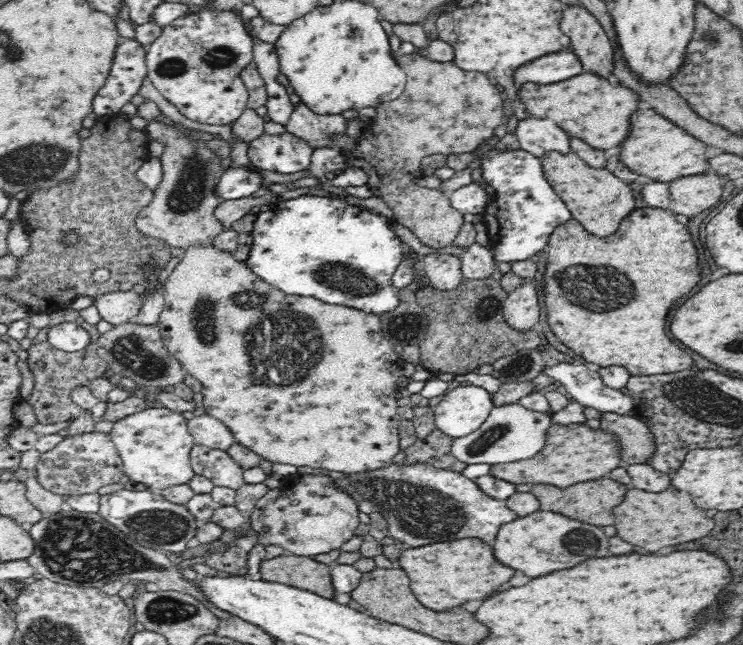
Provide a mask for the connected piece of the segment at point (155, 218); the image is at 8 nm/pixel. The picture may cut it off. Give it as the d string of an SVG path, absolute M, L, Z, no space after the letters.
M151 121L146 131L151 140L166 144L166 148L159 157L163 170L162 181L152 194L152 202L138 213L135 220L138 231L146 237L160 240L170 248L186 250L188 247L210 245L216 236L226 230L213 213L214 208L221 203L214 188L225 171L222 169L222 160L206 147L206 143L186 139L174 127Z

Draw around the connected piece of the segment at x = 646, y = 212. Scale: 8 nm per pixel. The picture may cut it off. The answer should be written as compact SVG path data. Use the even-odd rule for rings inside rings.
M638 206L626 216L614 234L594 236L574 219L561 224L551 234L546 248L544 298L548 325L554 335L600 369L622 366L631 376L681 372L692 366L692 358L678 348L666 334L666 316L670 308L698 284L698 254L692 236L671 211Z

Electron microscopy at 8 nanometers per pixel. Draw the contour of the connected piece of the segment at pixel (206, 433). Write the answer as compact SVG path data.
M197 414L187 421L189 432L195 443L215 450L228 451L230 446L237 443L231 430L217 418L209 414Z

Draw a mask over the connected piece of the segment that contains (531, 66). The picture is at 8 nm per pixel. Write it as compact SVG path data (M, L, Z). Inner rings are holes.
M568 48L568 50L532 60L528 64L522 64L514 70L512 80L517 88L524 86L524 84L546 86L546 84L568 80L580 73L582 73L582 65L580 65L576 53Z

